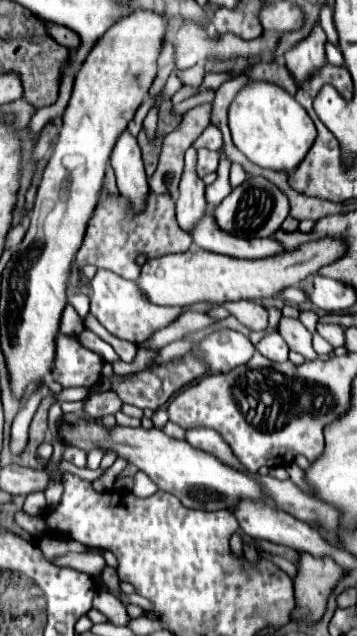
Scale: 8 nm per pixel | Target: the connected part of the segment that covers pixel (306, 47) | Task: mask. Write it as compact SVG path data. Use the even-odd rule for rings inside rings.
M320 26L312 32L312 38L306 38L294 50L286 52L286 68L298 84L306 82L314 72L326 66L326 34Z

